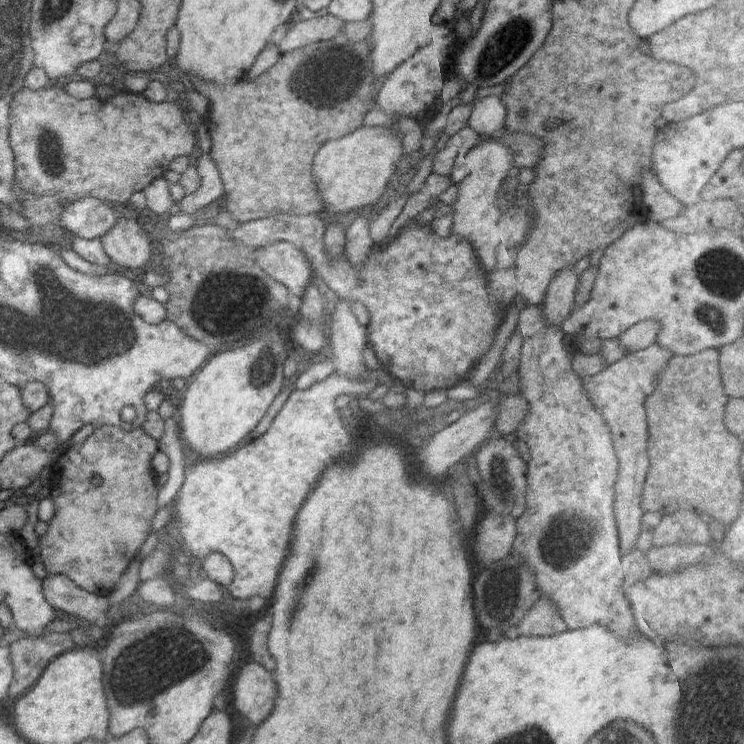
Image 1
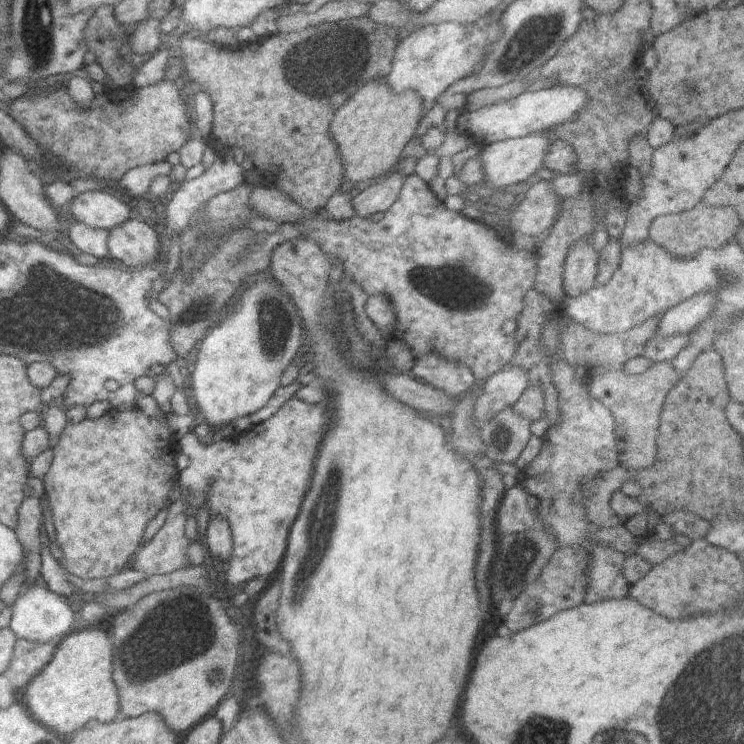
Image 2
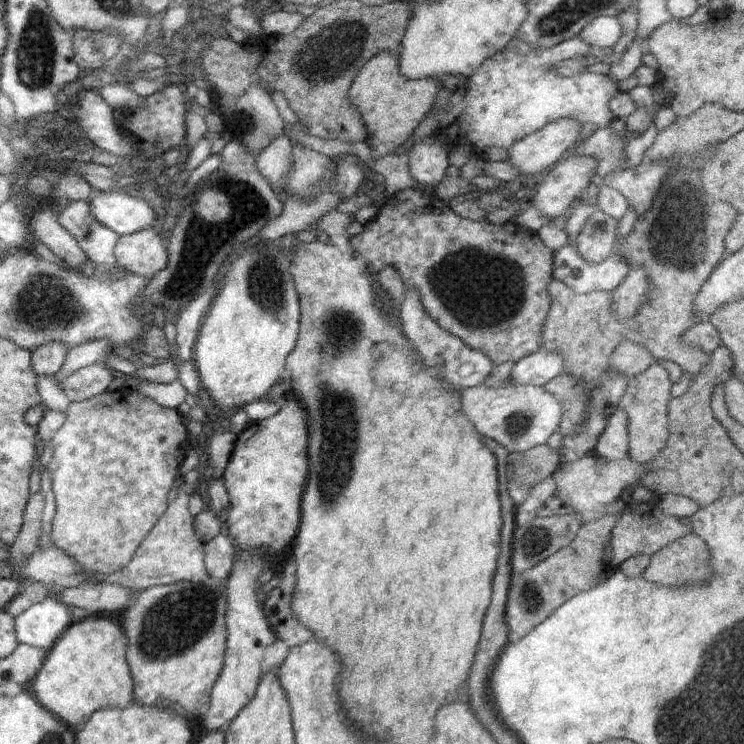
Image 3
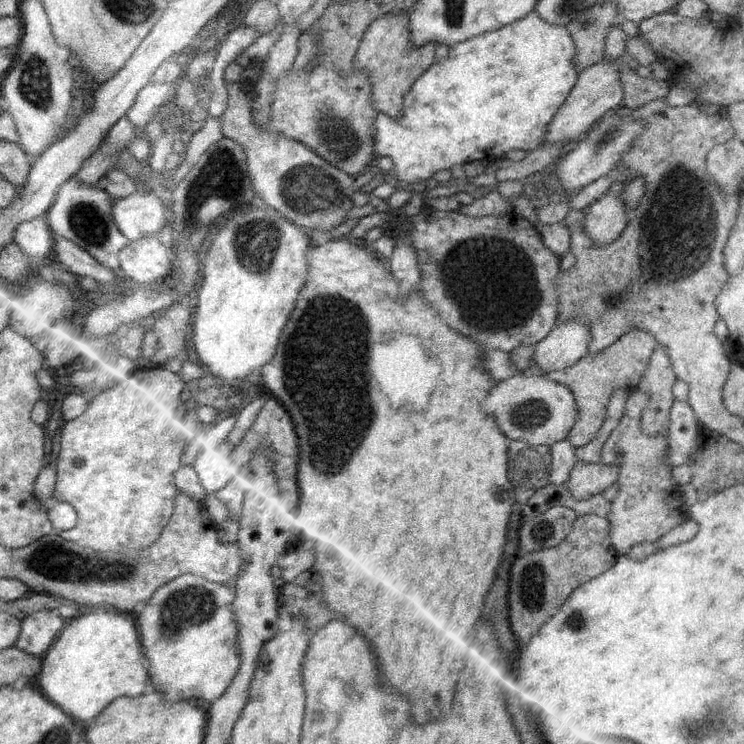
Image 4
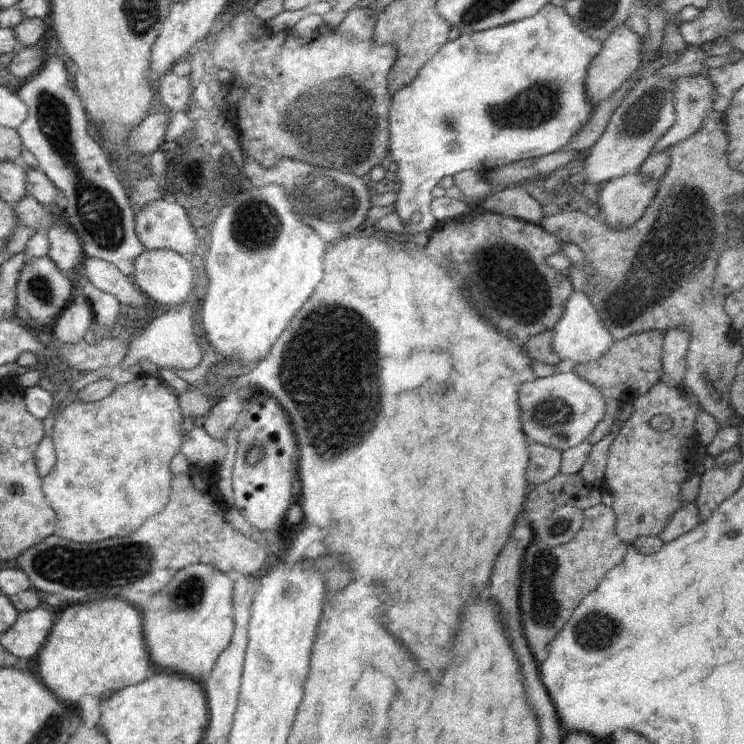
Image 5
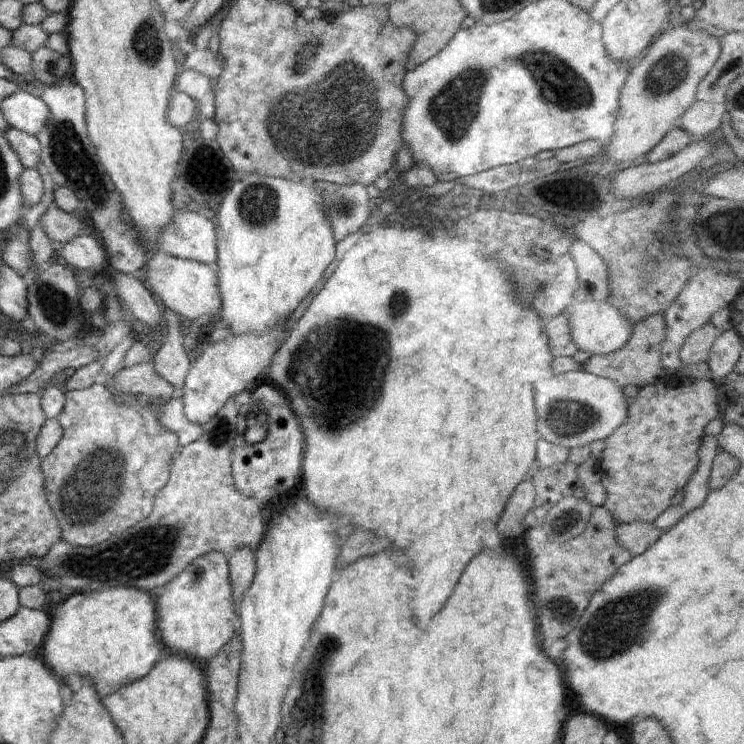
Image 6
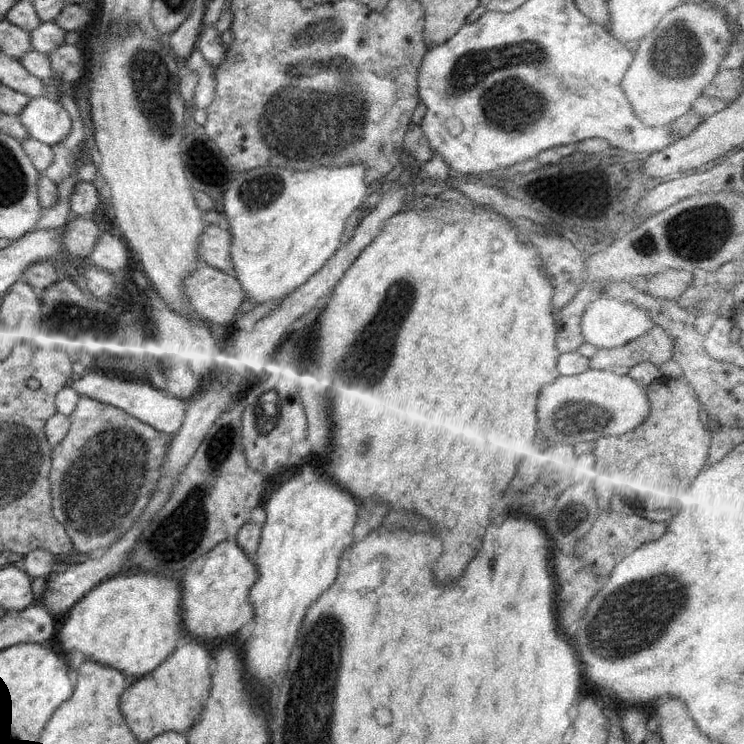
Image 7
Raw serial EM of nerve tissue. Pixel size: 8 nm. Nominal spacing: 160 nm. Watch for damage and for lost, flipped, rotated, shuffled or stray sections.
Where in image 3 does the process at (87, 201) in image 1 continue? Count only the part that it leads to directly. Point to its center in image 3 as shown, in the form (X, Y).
(124, 214)

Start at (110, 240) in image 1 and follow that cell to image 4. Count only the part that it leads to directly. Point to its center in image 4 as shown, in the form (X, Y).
(147, 262)

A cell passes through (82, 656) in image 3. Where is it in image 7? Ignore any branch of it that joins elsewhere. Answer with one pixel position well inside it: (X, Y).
(132, 623)

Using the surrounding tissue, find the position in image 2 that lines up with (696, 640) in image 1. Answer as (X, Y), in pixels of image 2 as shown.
(699, 648)

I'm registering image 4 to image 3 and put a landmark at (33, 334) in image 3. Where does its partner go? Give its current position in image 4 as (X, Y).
(38, 336)

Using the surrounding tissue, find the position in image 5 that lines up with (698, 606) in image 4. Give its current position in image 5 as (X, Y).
(702, 609)

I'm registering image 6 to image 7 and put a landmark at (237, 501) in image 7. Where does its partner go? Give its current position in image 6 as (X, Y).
(233, 500)

